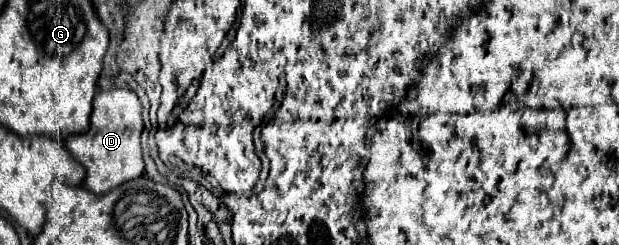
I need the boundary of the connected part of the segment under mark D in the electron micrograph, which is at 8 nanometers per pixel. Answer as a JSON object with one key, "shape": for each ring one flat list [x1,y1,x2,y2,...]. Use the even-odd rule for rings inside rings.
{"shape":[[111,88,99,90,93,98,91,112,91,128,85,134,73,134,65,140,67,150,79,160,85,170,85,186,95,194,107,194,115,186,129,182,143,174,143,158,141,158,141,102,133,90,127,88]]}

